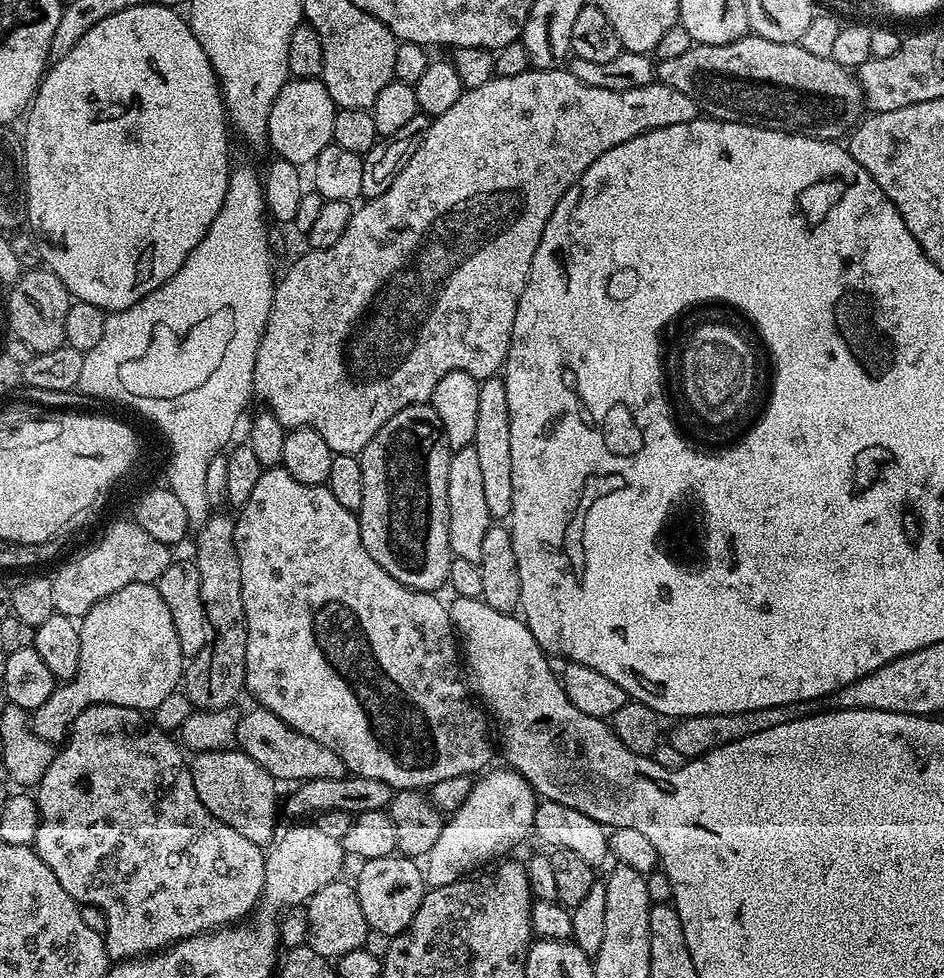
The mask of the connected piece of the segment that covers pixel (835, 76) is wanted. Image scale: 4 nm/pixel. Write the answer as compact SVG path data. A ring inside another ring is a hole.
M755 34L725 44L693 43L692 48L679 58L659 61L656 64L656 80L666 86L674 86L674 90L682 90L682 94L694 98L705 117L753 124L759 128L773 128L779 132L796 132L815 140L836 142L847 137L866 112L859 79L849 69L835 64L831 56L818 58L818 54L802 50L798 42L770 42Z

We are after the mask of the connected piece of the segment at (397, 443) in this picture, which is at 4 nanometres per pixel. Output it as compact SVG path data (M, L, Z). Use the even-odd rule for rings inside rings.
M431 403L415 404L406 406L406 410L398 410L398 414L394 414L394 418L390 418L390 422L386 422L386 426L382 426L382 430L378 430L378 434L374 434L374 438L370 438L370 442L358 456L362 466L362 506L358 513L362 546L366 550L366 554L370 554L370 558L374 558L374 562L378 562L378 566L382 566L382 570L386 570L386 574L390 574L390 578L398 578L398 582L402 586L413 588L419 592L439 593L441 591L439 588L448 584L450 566L454 559L450 546L450 522L448 521L448 503L446 502L446 478L450 474L451 457L452 452L444 440L440 419L436 411L432 409Z

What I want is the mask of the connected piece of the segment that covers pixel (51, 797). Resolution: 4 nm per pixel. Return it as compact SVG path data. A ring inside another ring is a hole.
M91 704L83 708L78 718L72 723L67 733L68 741L53 755L46 774L42 774L40 783L35 785L34 797L40 821L34 841L36 852L54 870L54 878L62 882L62 890L70 894L81 906L93 904L100 908L104 915L102 935L108 951L109 961L135 960L137 956L146 956L168 948L188 936L197 936L200 932L211 932L217 928L227 928L256 911L260 898L264 894L264 858L265 849L259 844L250 842L250 838L242 838L238 830L230 830L226 822L214 818L206 806L202 806L202 798L198 798L198 790L194 790L192 770L189 761L184 760L185 753L175 739L171 740L156 724L148 721L149 717L136 708L114 706L113 704Z

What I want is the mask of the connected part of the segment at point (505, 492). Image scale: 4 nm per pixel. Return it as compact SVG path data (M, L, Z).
M499 375L480 381L478 422L470 446L478 450L486 510L490 510L493 521L507 521L514 506L514 470L510 470L510 408L506 402L506 386Z

